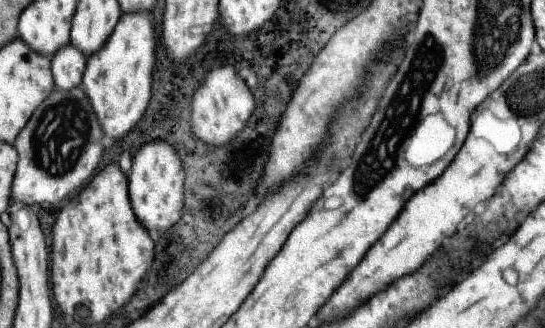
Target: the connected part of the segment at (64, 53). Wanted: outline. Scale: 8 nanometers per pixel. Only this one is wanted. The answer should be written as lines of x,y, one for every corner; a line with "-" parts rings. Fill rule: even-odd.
68,42
50,57
54,89
65,91
80,86
86,60
82,51

